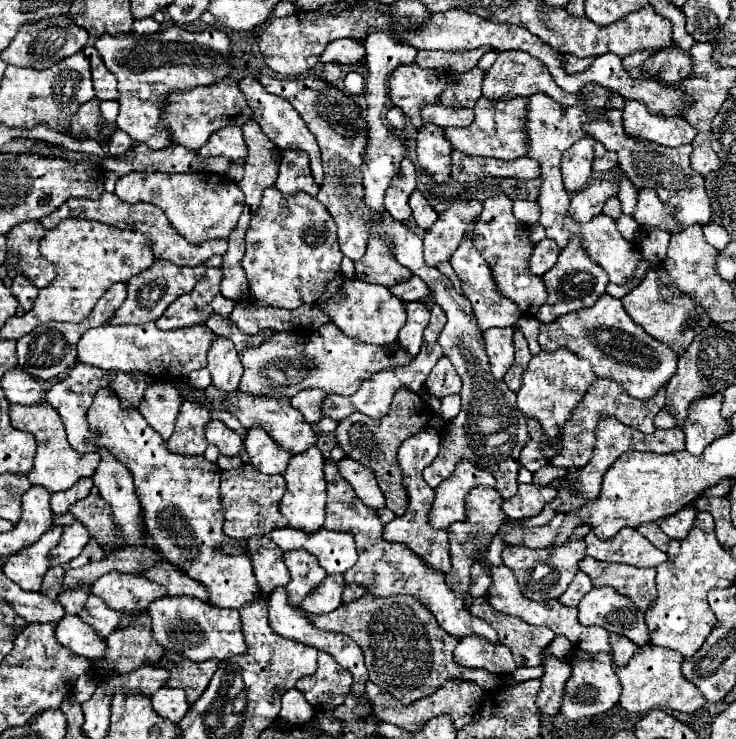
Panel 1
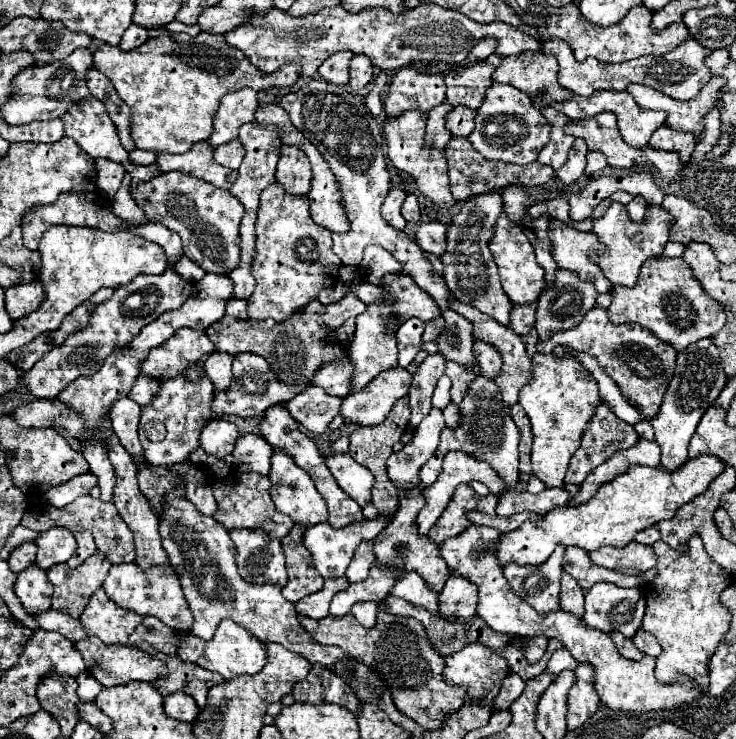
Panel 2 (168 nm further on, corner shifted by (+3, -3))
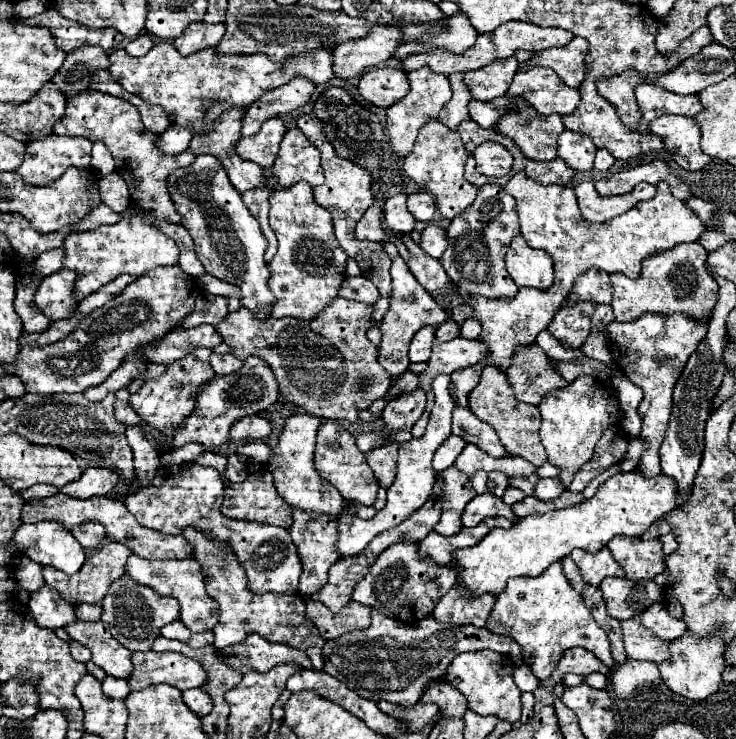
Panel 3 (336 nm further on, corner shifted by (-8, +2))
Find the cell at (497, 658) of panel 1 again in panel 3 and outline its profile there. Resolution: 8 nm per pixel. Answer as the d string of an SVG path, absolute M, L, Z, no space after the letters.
M476 651L476 653L460 653L460 657L452 659L452 665L448 665L446 681L456 687L468 701L468 709L472 709L478 715L494 715L502 721L518 721L520 719L520 689L512 681L512 669L514 663L496 653L496 651Z

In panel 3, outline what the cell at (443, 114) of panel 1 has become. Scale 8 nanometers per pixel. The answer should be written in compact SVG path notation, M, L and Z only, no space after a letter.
M496 97L492 101L470 101L470 117L484 129L494 129L504 113L508 113L514 107L514 101L504 97Z

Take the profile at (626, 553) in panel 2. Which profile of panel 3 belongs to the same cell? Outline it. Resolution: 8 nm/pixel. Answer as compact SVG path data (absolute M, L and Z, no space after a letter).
M614 537L608 543L612 557L618 561L620 567L628 573L628 579L654 579L656 575L664 573L664 553L662 543L658 539L628 539L628 537Z

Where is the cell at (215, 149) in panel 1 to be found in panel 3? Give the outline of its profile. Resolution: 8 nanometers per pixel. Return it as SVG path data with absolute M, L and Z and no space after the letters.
M280 117L268 119L262 125L260 133L256 133L252 137L242 137L236 145L236 151L242 159L252 161L252 163L260 165L262 169L268 169L268 167L272 167L272 163L276 159L284 133L286 133L286 125Z

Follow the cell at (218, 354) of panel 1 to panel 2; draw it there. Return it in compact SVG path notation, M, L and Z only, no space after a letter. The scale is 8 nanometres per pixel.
M213 352L207 356L205 374L213 382L215 390L227 390L231 386L231 380L233 380L231 378L231 362L233 362L231 354Z

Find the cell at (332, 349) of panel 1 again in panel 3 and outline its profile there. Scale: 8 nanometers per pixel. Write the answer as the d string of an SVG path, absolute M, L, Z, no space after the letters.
M248 357L244 361L244 365L238 369L238 373L214 377L212 381L206 381L200 387L200 397L196 399L194 413L188 415L188 421L184 421L184 425L180 425L180 429L176 429L172 435L164 435L164 433L152 429L146 421L142 421L134 413L134 409L126 401L118 399L114 403L114 415L126 427L140 427L144 431L144 437L152 443L152 447L158 453L180 449L186 443L200 443L206 449L212 449L212 447L220 447L228 441L228 431L236 421L240 421L242 417L248 417L248 415L258 415L260 411L274 405L278 399L278 393L280 391L278 391L278 383L276 383L272 369L260 357Z

